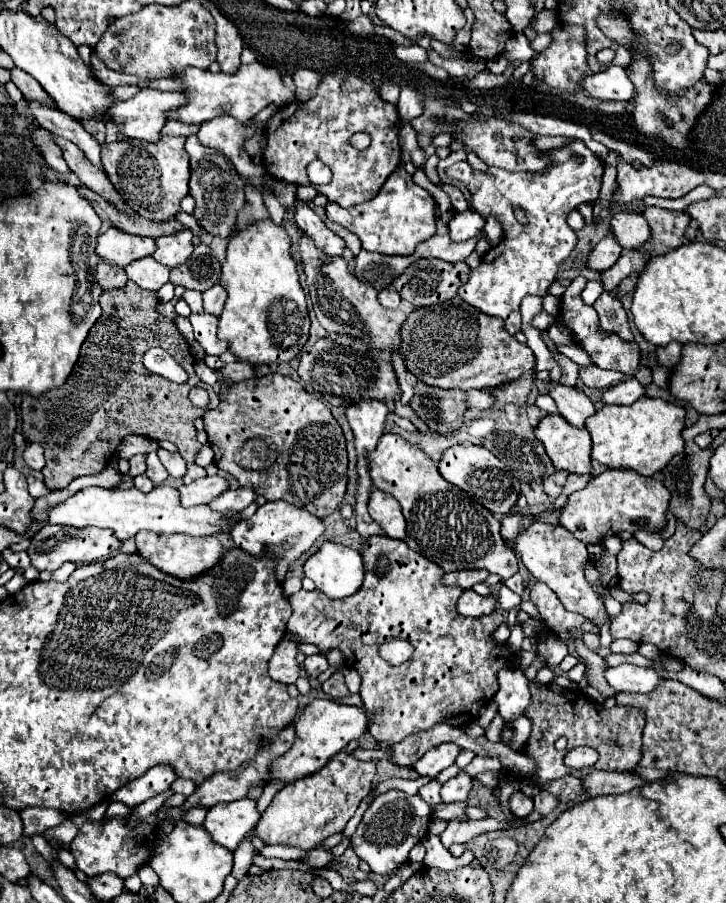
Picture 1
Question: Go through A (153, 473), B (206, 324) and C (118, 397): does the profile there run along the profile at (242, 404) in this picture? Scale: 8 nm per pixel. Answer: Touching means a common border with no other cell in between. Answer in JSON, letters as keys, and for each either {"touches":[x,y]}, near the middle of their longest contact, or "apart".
{"A":"apart","B":"apart","C":{"touches":[211,409]}}

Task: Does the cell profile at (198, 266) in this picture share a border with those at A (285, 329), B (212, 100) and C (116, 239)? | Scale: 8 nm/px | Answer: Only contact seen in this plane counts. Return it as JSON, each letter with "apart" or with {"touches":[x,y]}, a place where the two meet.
{"A":{"touches":[220,273]},"B":"apart","C":"apart"}

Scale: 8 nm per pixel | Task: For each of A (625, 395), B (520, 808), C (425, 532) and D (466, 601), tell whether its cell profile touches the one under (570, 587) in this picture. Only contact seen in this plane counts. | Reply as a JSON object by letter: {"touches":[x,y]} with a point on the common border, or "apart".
{"A":"apart","B":"apart","C":{"touches":[500,529]},"D":"apart"}

